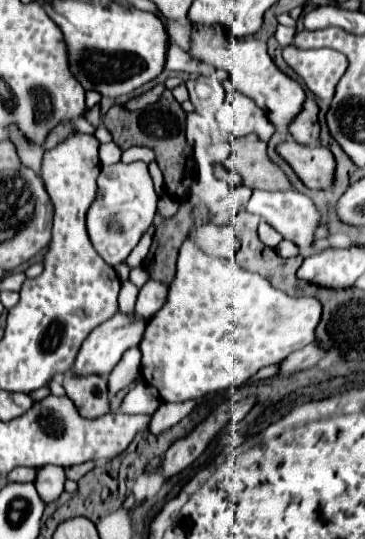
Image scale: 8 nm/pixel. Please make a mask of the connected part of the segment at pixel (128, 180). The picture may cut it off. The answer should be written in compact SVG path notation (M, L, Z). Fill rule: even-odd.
M115 163L103 167L97 185L99 185L97 201L93 201L93 205L87 211L87 233L95 251L105 259L107 265L115 267L135 249L143 233L153 223L155 217L153 201L147 201L145 181L141 181L139 187L135 187L135 163L129 165Z

